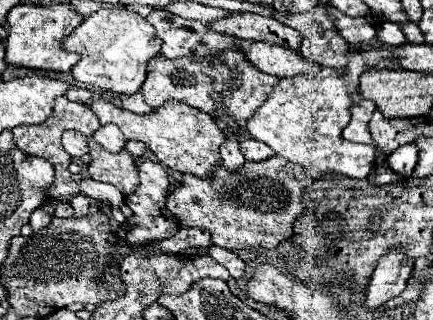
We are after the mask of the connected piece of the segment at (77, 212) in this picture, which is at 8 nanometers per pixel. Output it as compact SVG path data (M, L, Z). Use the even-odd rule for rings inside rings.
M74 196L74 198L70 200L70 204L72 204L72 208L74 208L74 216L76 216L76 218L84 218L84 216L88 214L90 204L88 204L88 198L86 198L86 196Z

